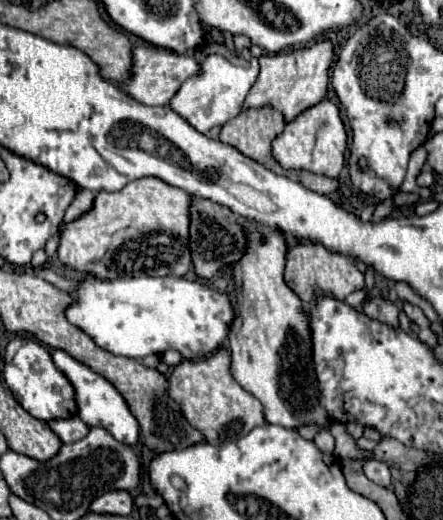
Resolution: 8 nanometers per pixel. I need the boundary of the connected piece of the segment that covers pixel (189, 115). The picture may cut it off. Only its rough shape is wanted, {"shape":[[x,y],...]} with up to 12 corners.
{"shape":[[220,54],[202,60],[170,108],[198,132],[242,112],[260,72]]}

